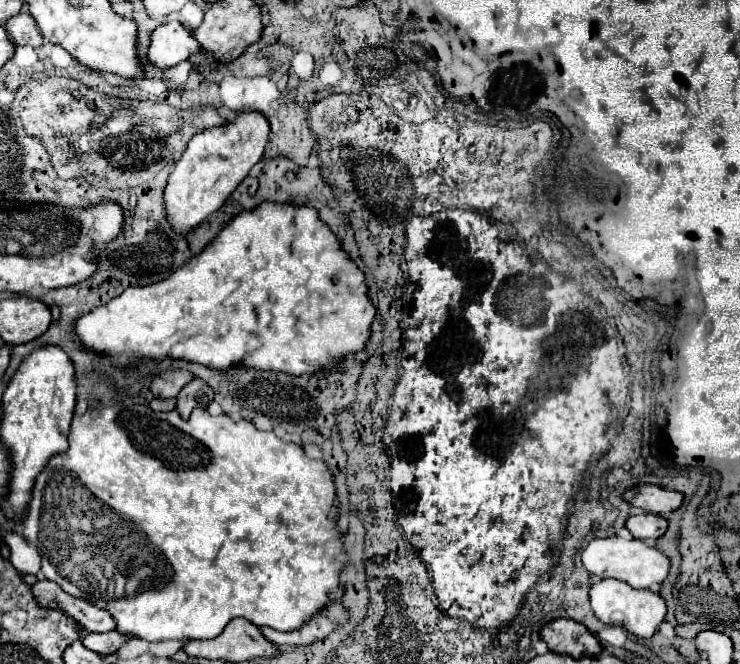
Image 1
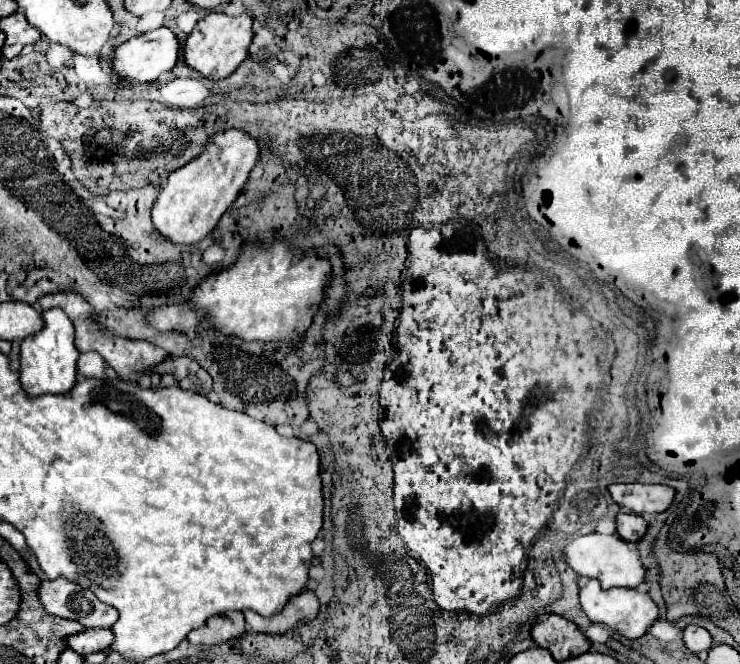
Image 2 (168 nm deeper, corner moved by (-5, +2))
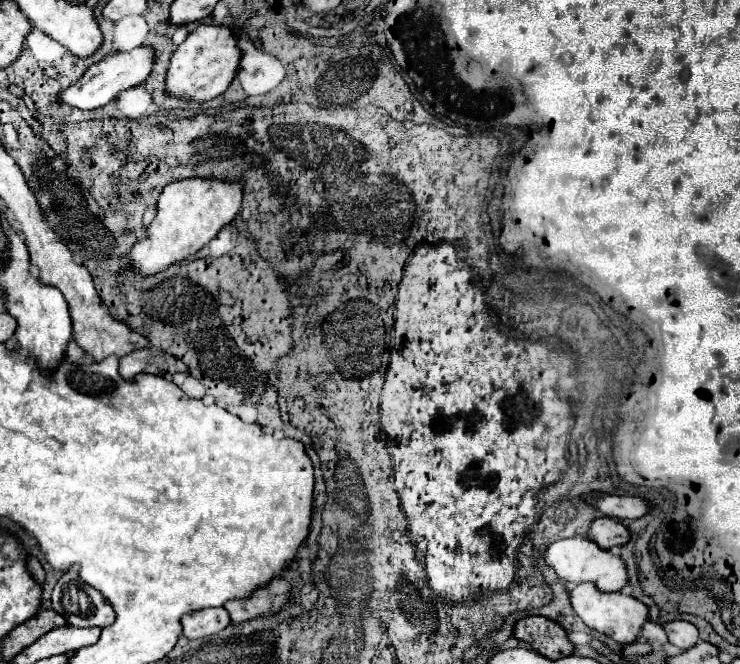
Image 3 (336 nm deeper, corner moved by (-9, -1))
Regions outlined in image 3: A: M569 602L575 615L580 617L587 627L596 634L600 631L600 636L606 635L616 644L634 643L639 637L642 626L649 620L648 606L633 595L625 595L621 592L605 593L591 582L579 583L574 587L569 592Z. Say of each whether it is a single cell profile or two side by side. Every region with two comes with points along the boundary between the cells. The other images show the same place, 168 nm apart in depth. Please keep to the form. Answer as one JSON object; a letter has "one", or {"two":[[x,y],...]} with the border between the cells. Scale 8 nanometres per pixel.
{"A":"one"}

